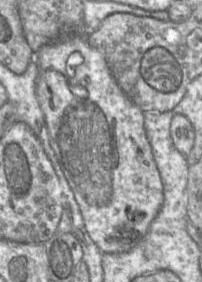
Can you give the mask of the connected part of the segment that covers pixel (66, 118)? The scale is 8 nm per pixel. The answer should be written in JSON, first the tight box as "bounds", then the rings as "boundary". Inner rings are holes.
{"bounds":[32,36,163,253],"boundary":[[[68,36],[68,38],[63,38],[60,41],[49,43],[39,51],[35,51],[32,60],[36,62],[39,68],[36,97],[45,116],[50,144],[79,206],[90,238],[102,253],[120,253],[130,250],[146,235],[150,224],[157,216],[163,203],[163,186],[146,136],[144,112],[124,93],[115,80],[102,53],[90,46],[85,37]]]}

